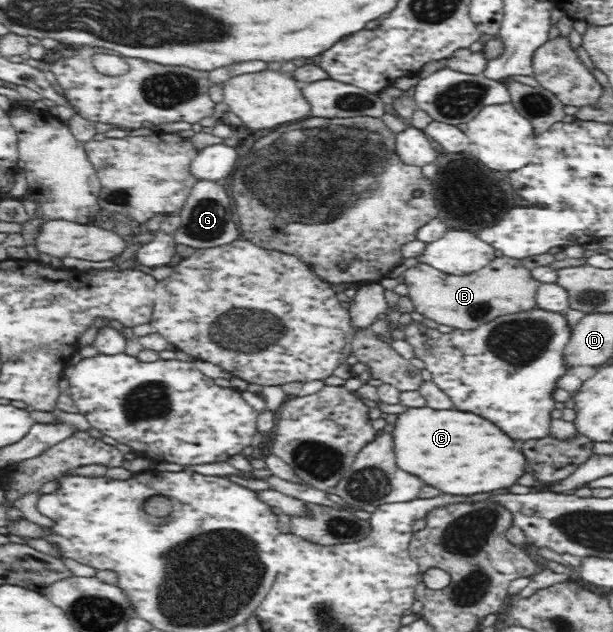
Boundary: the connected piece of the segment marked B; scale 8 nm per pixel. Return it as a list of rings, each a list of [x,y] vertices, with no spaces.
[[[501,257],[481,270],[463,276],[450,275],[431,265],[417,263],[403,271],[400,281],[409,289],[407,298],[416,312],[437,324],[459,330],[473,330],[498,316],[533,310],[536,308],[536,293],[540,285],[519,260]]]

